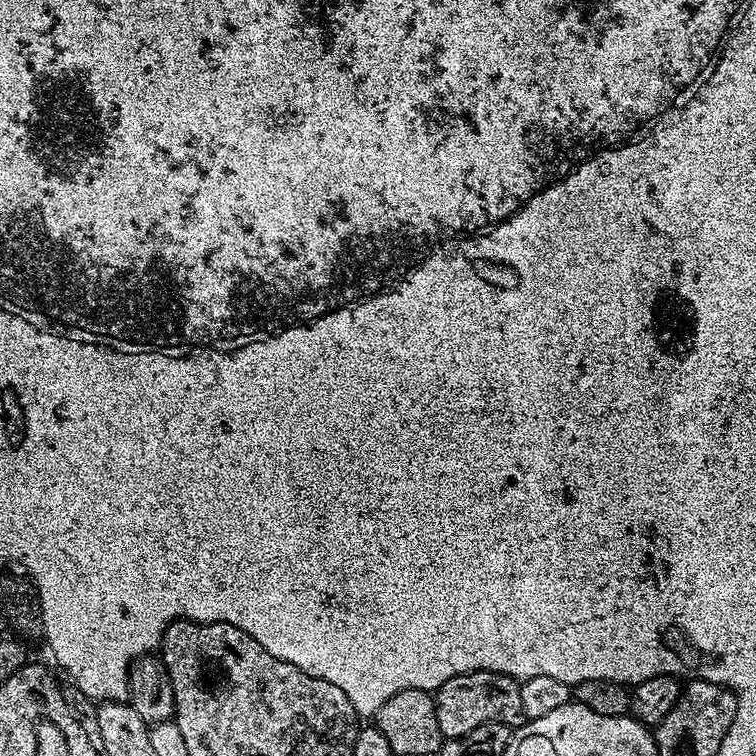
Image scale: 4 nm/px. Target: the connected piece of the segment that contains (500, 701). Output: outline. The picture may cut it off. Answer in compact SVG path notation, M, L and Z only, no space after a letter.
M467 672L450 678L441 688L435 689L434 699L440 732L449 740L483 724L519 726L526 719L520 681L501 672Z

